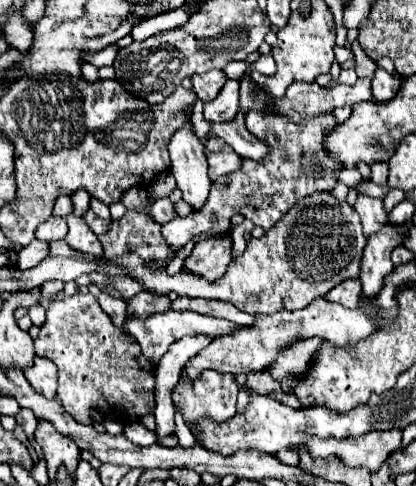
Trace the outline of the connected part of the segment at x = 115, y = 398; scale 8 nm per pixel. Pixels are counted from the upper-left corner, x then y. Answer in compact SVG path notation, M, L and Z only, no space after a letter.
M79 290L75 296L57 300L47 308L45 324L39 328L39 336L35 340L35 354L49 358L57 364L57 398L61 400L65 412L69 412L81 424L95 424L95 420L91 418L91 410L97 410L105 418L117 420L121 424L139 422L143 416L155 412L157 366L151 360L147 360L147 356L143 356L139 342L135 340L135 336L127 332L127 326L115 326L111 316L99 306L97 298L91 296L87 290Z

